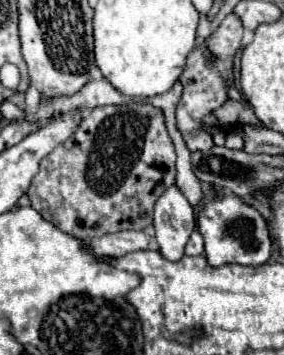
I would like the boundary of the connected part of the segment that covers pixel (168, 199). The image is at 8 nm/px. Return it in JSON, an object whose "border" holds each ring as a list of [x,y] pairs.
{"border":[[[177,185],[165,189],[155,203],[153,227],[161,255],[169,261],[179,261],[183,257],[185,243],[195,229],[195,217],[193,207]]]}

